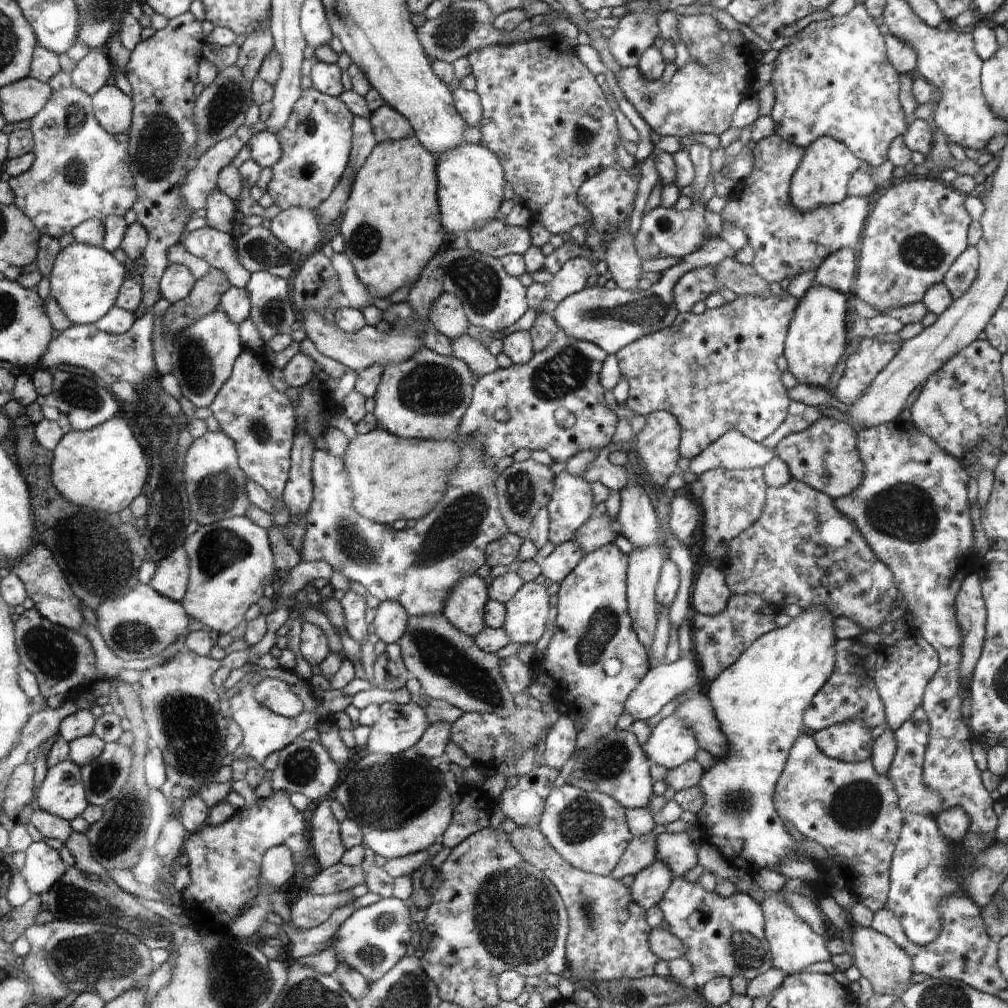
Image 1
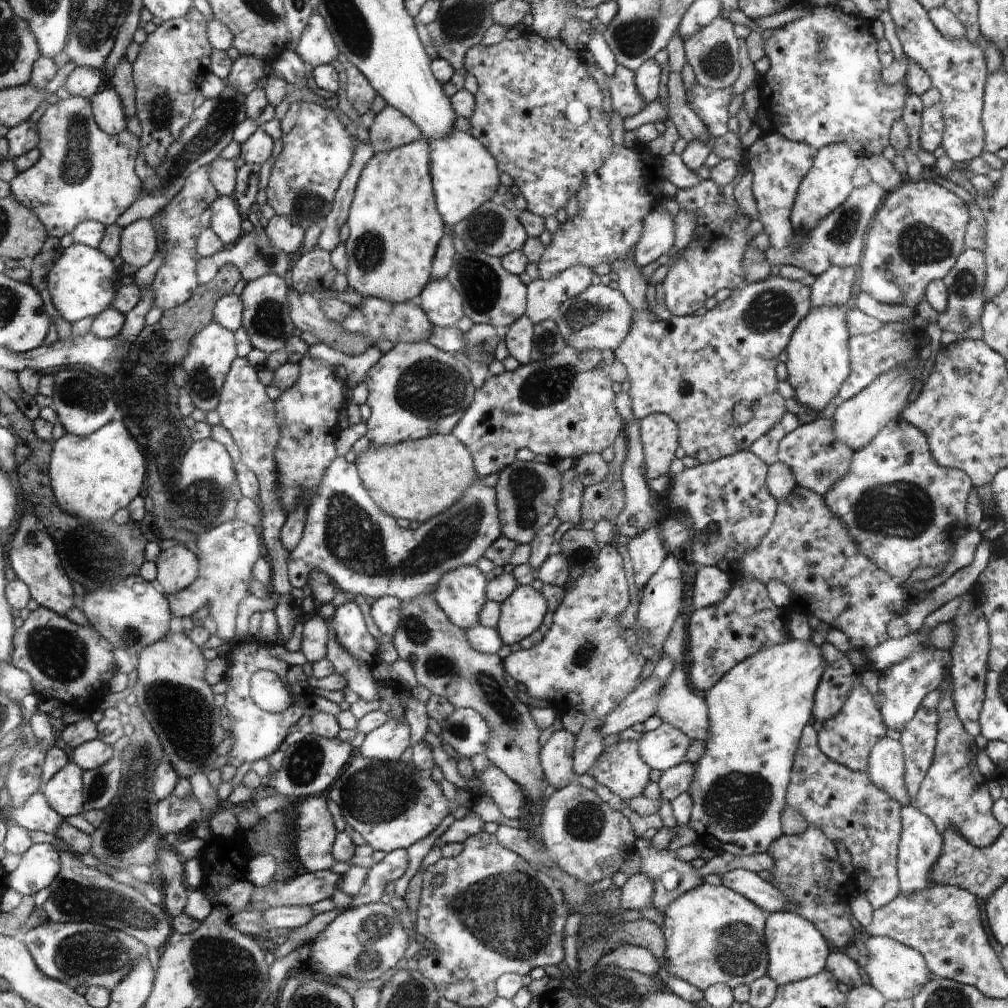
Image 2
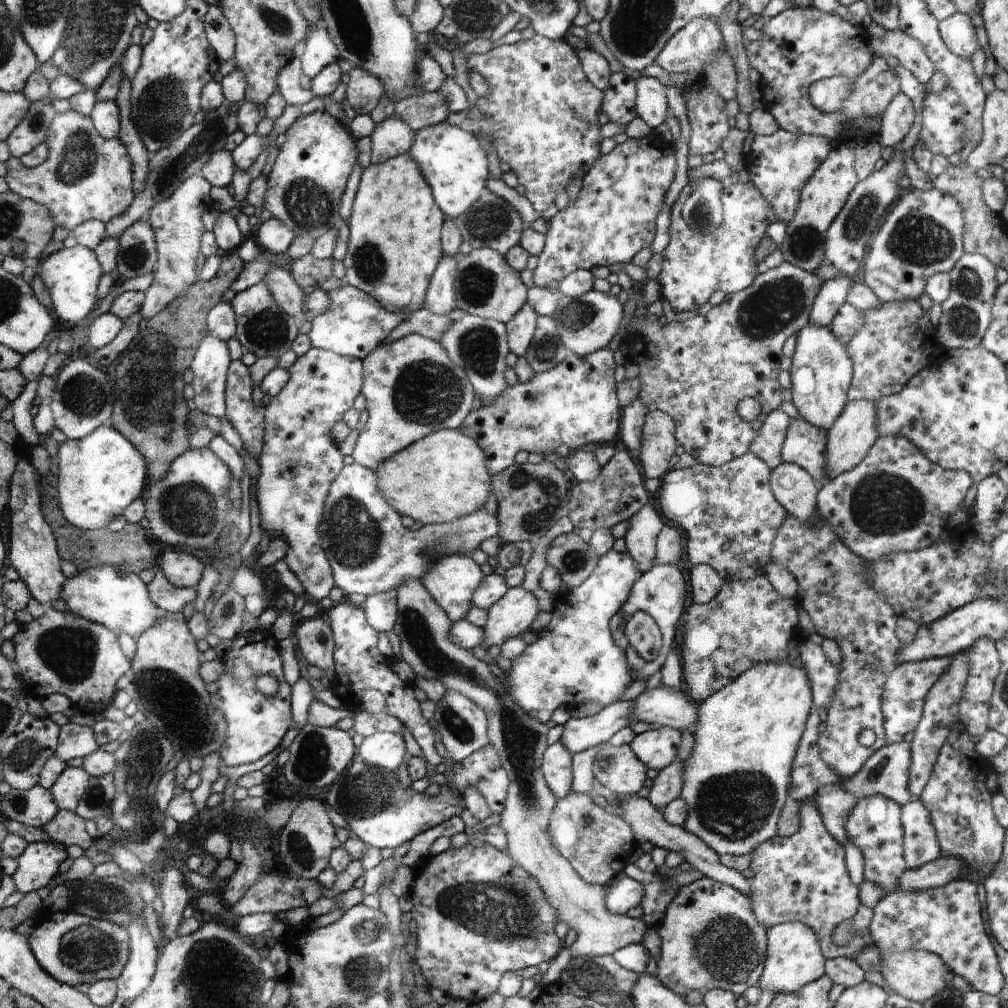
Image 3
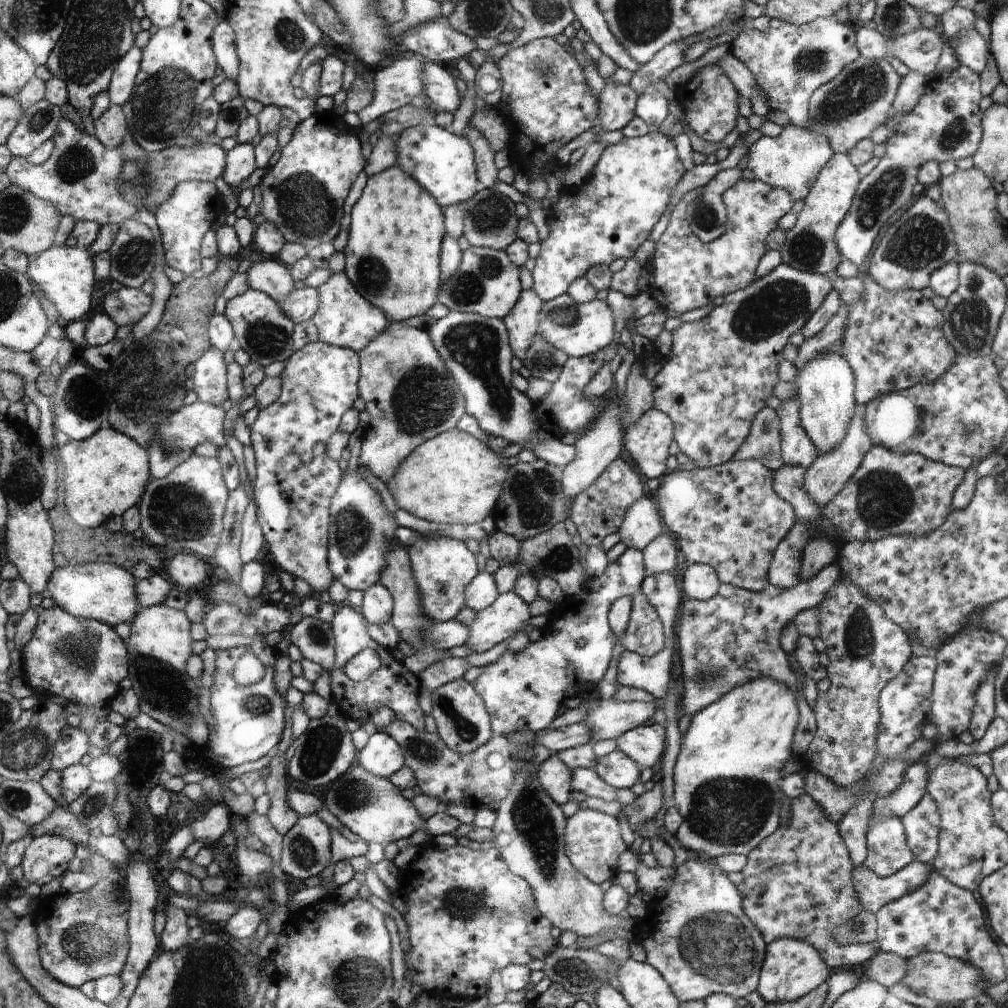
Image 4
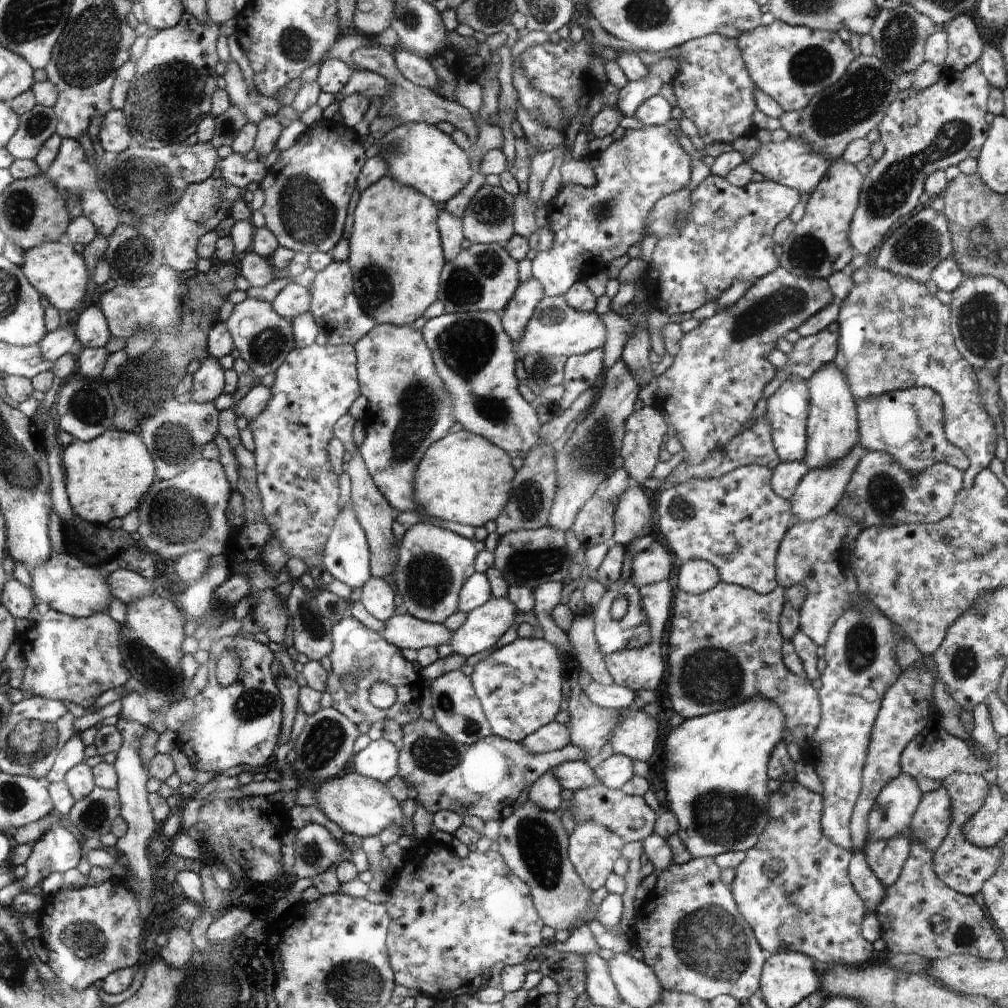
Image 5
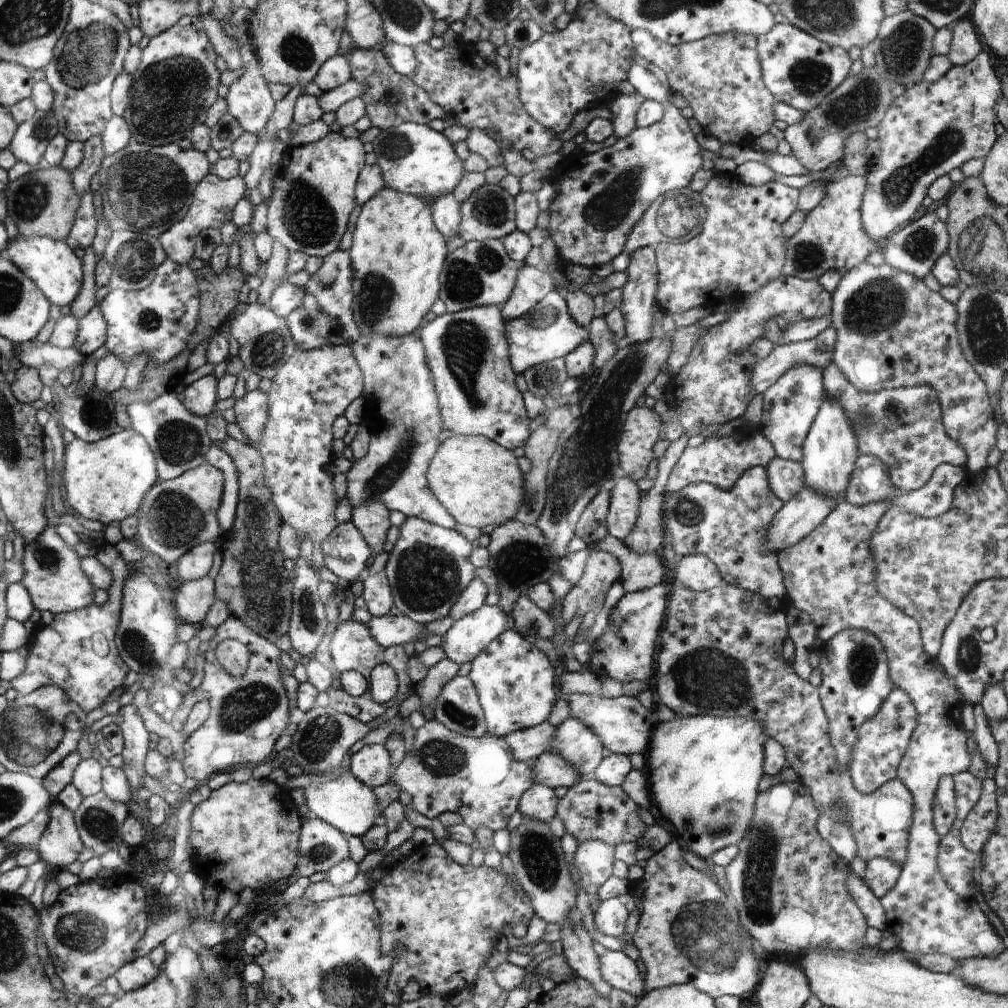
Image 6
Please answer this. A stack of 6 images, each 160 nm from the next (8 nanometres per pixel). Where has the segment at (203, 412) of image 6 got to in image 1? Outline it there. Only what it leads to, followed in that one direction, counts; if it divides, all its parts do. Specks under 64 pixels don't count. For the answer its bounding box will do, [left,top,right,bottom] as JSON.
[165,308,243,407]

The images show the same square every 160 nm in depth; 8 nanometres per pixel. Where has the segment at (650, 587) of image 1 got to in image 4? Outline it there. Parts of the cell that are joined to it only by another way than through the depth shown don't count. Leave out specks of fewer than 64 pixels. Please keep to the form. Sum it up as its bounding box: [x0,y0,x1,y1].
[617,495,664,551]

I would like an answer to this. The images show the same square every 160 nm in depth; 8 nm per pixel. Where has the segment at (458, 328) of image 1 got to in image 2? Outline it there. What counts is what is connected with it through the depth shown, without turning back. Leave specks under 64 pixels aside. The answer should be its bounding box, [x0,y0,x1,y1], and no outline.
[418,278,464,328]

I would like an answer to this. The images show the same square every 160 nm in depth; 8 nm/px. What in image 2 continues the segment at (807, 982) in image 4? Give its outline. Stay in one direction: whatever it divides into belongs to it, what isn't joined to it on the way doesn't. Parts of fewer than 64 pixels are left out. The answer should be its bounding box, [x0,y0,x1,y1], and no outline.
[765,910,832,985]

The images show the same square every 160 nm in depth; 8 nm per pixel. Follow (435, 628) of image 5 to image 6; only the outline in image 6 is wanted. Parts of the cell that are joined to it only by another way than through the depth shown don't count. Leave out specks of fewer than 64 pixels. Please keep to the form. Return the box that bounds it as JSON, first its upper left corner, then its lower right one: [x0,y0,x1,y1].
[367,614,423,648]

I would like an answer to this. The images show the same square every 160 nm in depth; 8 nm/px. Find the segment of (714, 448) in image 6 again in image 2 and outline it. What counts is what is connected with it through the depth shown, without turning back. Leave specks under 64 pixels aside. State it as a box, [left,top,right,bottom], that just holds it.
[749,412,802,466]

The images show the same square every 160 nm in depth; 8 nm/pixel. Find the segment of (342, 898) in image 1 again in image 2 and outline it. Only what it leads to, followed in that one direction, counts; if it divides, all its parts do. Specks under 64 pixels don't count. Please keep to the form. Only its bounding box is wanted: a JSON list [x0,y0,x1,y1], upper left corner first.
[262,906,314,931]

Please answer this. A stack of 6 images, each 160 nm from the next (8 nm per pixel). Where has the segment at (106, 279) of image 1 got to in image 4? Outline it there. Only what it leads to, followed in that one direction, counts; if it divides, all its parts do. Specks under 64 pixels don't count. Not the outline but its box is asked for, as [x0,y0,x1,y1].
[27,244,96,323]

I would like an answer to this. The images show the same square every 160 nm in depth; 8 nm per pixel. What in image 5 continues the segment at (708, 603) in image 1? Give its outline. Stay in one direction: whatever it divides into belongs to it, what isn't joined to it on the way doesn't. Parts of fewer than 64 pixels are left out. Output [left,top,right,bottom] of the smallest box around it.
[676,560,720,595]

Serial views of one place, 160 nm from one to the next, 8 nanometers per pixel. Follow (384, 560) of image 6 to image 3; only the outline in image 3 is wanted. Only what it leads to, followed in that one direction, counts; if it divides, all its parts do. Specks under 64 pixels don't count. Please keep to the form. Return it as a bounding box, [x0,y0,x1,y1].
[363,590,398,632]

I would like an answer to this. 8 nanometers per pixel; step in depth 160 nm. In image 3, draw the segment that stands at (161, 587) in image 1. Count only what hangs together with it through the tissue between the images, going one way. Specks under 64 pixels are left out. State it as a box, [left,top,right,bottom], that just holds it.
[159,549,204,588]

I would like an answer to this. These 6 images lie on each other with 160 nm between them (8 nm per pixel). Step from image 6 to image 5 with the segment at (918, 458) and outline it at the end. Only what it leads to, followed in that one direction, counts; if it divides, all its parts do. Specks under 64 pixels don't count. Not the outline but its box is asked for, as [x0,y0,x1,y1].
[857,387,969,473]

